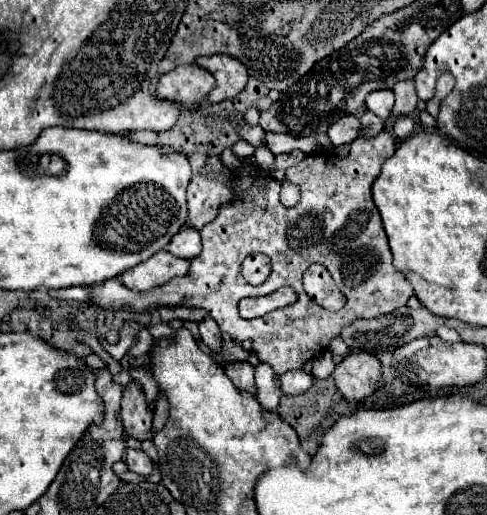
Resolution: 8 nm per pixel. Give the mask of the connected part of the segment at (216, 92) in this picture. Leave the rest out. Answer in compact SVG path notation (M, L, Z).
M230 55L198 57L196 63L208 69L216 79L216 87L208 93L210 103L232 99L246 87L246 81L248 81L246 67L238 59L232 59Z

